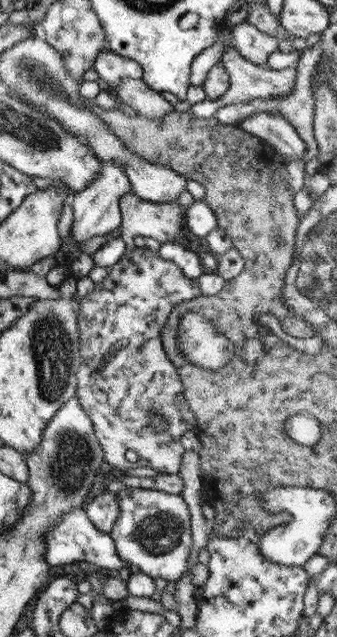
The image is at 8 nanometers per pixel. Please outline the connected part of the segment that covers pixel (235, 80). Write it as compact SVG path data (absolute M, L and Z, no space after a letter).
M232 43L225 47L225 50L220 54L218 62L224 66L224 71L228 74L229 88L216 99L208 99L205 97L202 101L191 105L189 111L198 118L209 118L215 114L218 108L232 103L246 103L256 98L269 98L270 96L282 97L288 95L296 85L298 67L296 63L293 63L286 69L282 69L282 71L273 71L267 67L256 66L247 59L244 59Z

